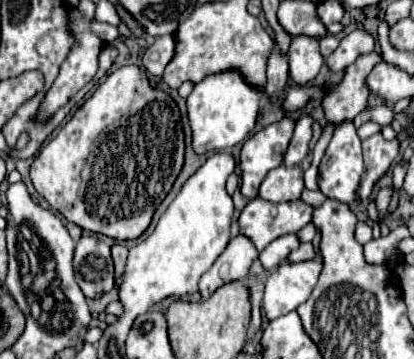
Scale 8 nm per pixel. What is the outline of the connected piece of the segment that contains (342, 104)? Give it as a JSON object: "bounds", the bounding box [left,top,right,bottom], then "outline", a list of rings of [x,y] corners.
{"bounds":[323,53,381,127],"outline":[[[367,53],[347,67],[343,81],[333,87],[331,95],[323,99],[327,123],[333,123],[337,127],[341,125],[341,121],[353,121],[353,117],[367,107],[369,91],[365,87],[365,77],[379,61],[381,61],[379,53]]]}

